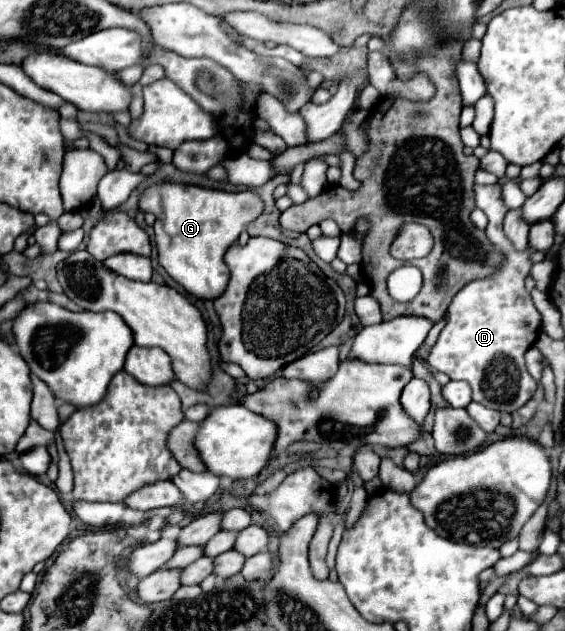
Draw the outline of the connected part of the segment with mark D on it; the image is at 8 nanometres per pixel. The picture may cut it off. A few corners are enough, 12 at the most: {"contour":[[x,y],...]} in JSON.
{"contour":[[475,184],[503,254],[455,294],[427,362],[475,402],[515,412],[541,314],[529,252],[503,234],[501,186]]}

